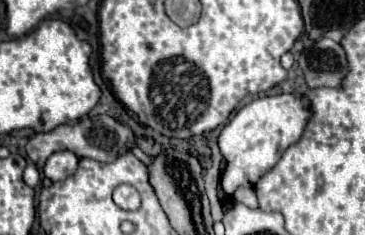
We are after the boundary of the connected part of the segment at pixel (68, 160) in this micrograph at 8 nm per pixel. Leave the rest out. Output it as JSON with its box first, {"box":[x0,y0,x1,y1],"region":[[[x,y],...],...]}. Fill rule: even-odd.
{"box":[44,151,78,181],"region":[[[56,151],[48,157],[44,165],[44,175],[50,181],[64,181],[78,167],[78,157],[72,151]]]}

